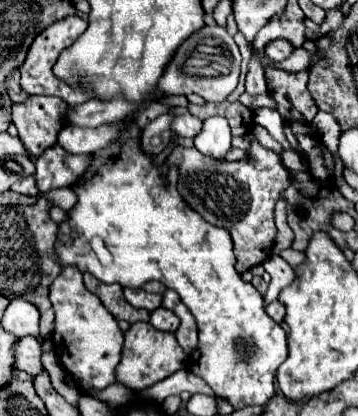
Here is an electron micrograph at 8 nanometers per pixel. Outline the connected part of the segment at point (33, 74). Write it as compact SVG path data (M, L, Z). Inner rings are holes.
M66 16L64 20L58 20L56 24L50 24L44 32L40 32L40 36L36 36L36 40L32 42L32 46L28 48L28 54L26 54L26 60L20 68L22 72L22 78L20 78L20 86L26 94L44 94L44 96L60 96L66 104L80 104L80 102L86 102L90 96L86 96L84 92L80 90L72 90L64 80L56 78L54 72L52 72L52 66L54 62L58 60L60 52L68 46L72 46L78 36L84 34L84 30L88 28L88 22L82 18L82 16Z

